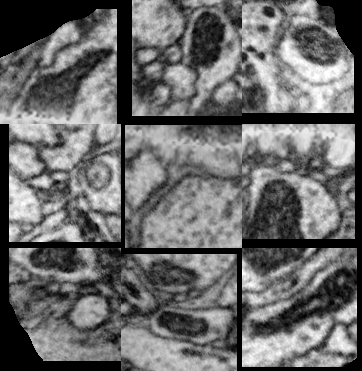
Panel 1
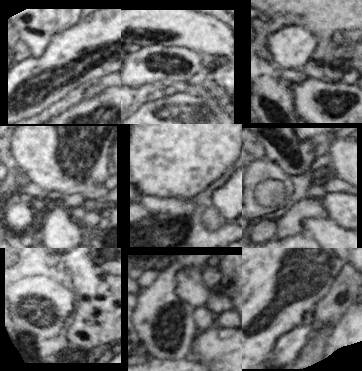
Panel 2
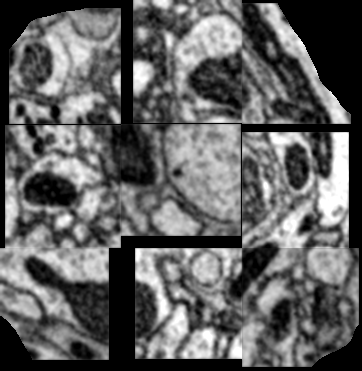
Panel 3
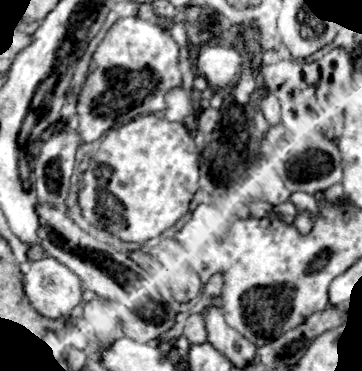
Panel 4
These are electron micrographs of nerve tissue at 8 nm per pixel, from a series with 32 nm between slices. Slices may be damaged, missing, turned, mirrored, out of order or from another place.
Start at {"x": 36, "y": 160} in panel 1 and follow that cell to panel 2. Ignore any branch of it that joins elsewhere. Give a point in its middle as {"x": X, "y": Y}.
{"x": 350, "y": 211}

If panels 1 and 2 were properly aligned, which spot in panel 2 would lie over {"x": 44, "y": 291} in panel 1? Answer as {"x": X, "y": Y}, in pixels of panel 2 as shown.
{"x": 338, "y": 67}

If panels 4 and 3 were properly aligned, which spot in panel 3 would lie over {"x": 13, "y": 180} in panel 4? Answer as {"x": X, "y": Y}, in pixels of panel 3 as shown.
{"x": 335, "y": 158}

